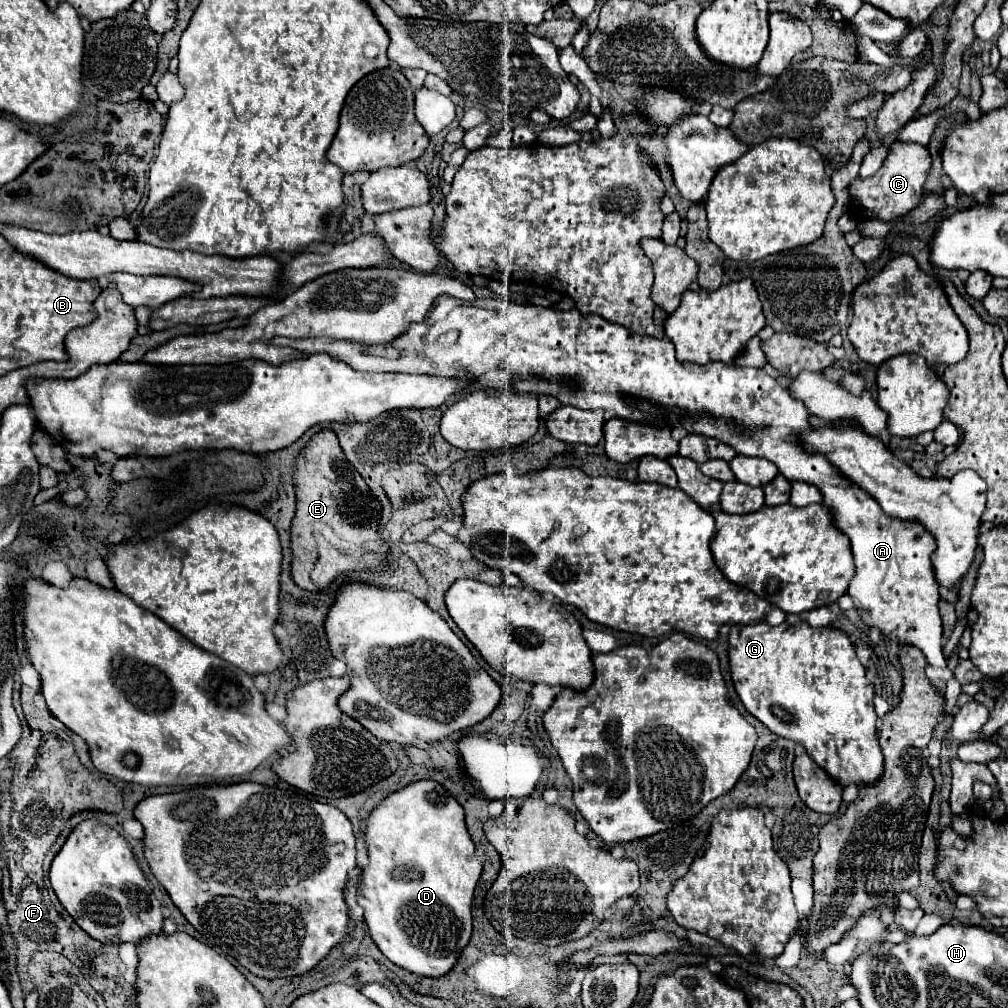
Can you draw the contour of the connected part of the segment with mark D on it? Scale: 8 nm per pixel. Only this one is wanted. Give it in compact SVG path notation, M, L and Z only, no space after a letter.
M416 780L406 784L404 788L388 794L368 816L366 820L366 834L364 834L364 842L368 848L368 866L362 868L362 876L360 876L360 884L356 890L356 900L364 910L364 920L368 926L368 932L372 936L372 940L376 942L376 946L380 948L380 952L394 962L396 966L406 968L408 972L420 974L420 976L442 976L448 970L452 970L452 964L456 964L458 954L464 950L464 946L470 942L470 934L472 934L472 896L474 896L474 886L482 874L482 862L476 856L476 846L466 830L466 822L464 822L464 810L462 806L456 802L456 798L436 780Z

